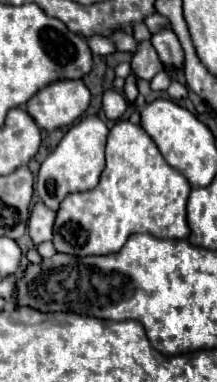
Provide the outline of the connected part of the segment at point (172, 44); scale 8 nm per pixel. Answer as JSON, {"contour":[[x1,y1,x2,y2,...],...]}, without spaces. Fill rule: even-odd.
{"contour":[[160,28,158,32,152,34,150,42,156,48,156,52,158,52,158,56,160,56,164,66,178,66,178,68,182,68,184,52,182,52,178,36,172,32,172,28]]}

